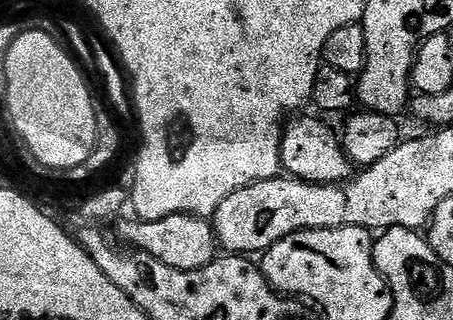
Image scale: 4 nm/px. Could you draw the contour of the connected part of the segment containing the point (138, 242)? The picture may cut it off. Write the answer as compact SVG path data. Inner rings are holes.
M171 215L158 221L129 217L120 227L120 239L119 242L129 248L147 251L150 257L162 261L162 265L183 271L202 269L218 255L216 230L207 218L199 215Z

